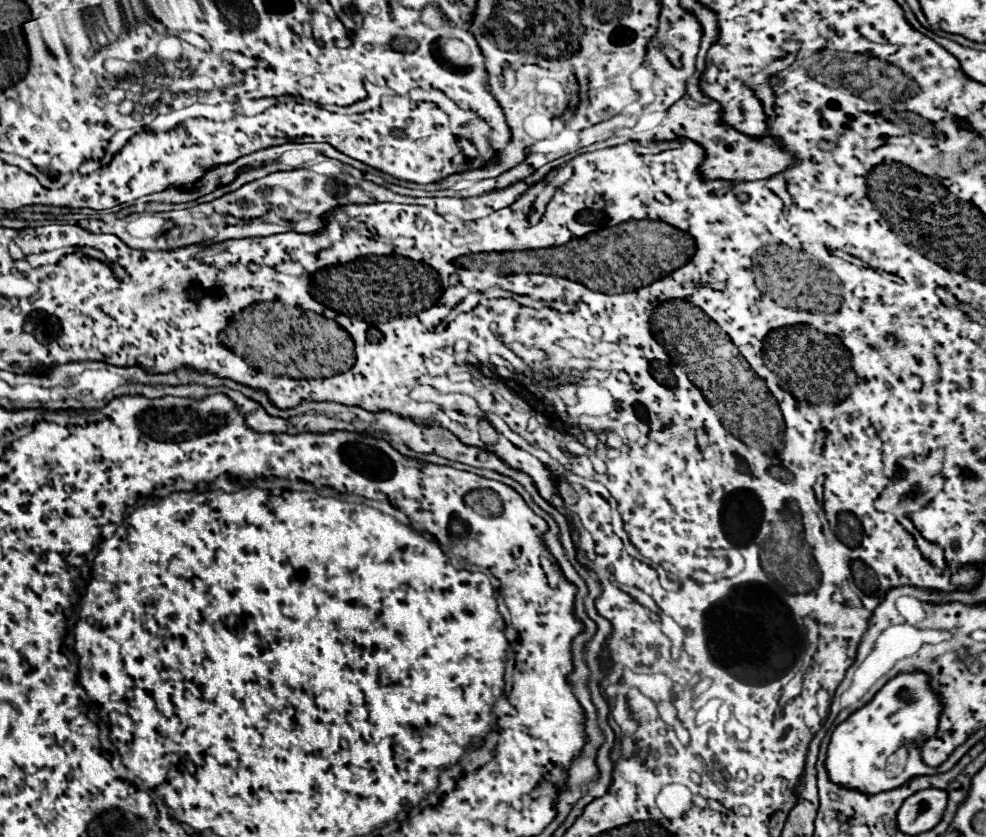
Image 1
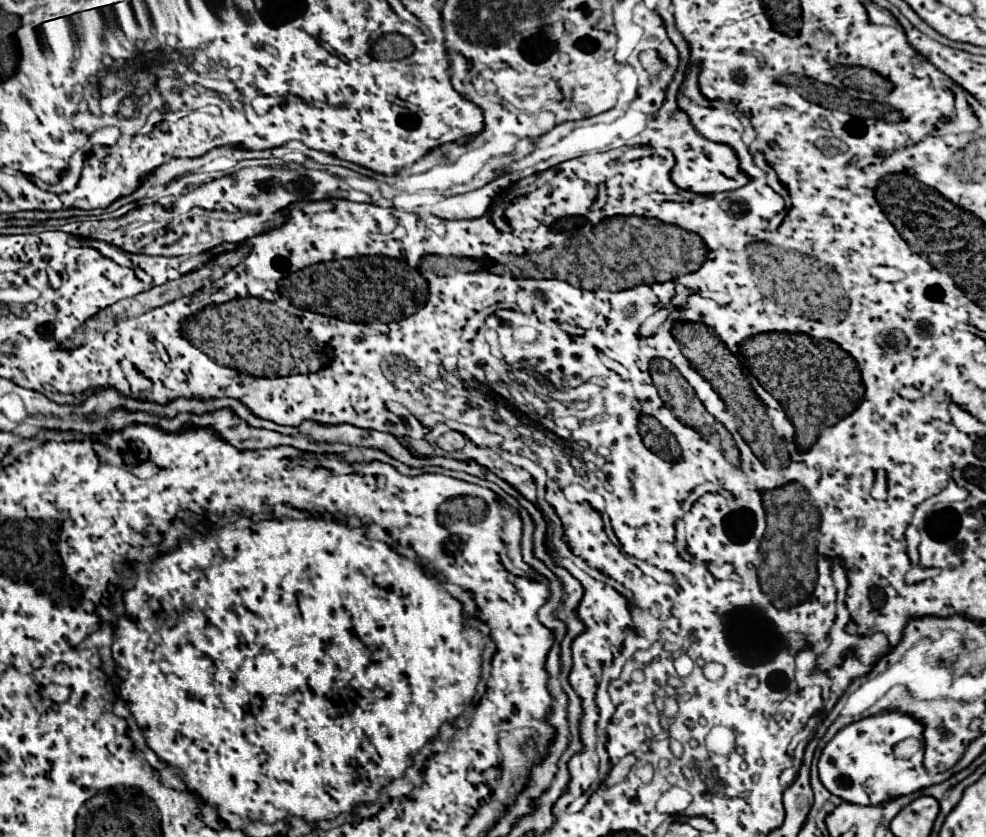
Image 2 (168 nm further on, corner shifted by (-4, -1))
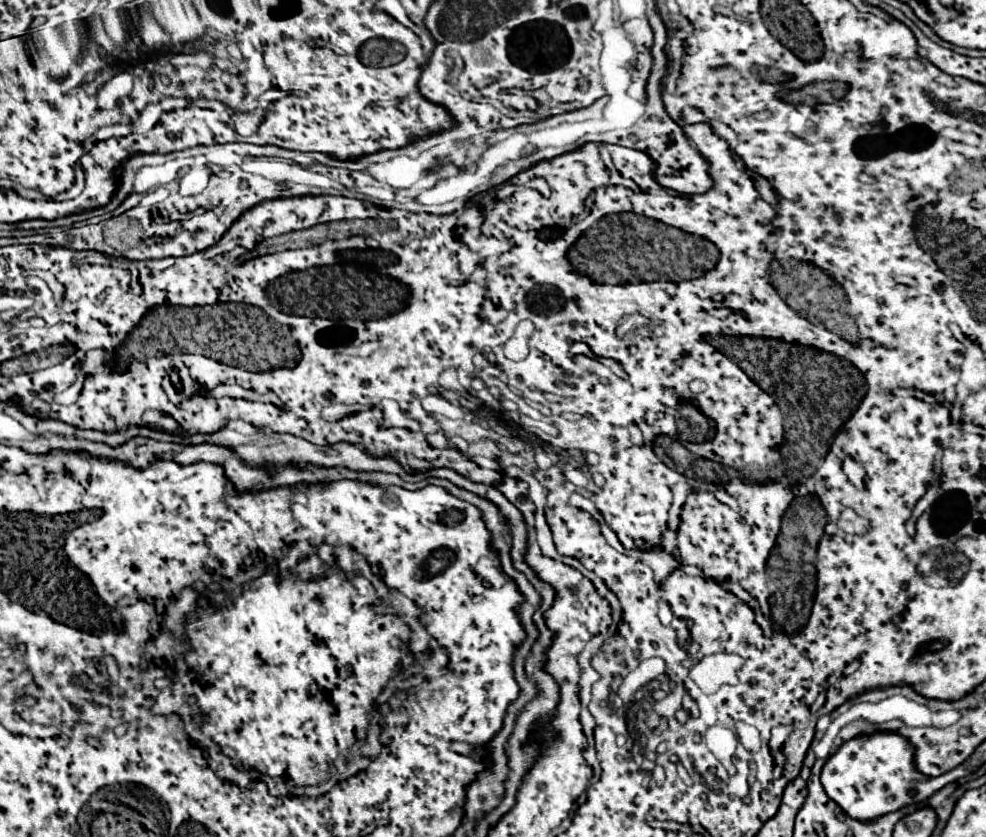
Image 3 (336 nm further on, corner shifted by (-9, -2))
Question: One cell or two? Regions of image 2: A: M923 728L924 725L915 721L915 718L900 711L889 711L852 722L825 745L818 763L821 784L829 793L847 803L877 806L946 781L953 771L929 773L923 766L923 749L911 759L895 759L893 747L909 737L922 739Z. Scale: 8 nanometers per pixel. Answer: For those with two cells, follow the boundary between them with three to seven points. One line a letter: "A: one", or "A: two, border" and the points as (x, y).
A: one

